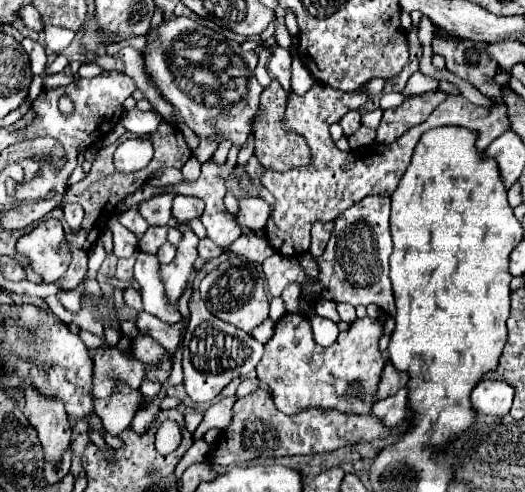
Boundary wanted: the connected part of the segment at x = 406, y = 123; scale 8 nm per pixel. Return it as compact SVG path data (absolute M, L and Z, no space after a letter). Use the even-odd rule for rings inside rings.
M425 92L421 96L409 96L399 108L385 110L381 124L377 128L377 142L379 144L393 144L399 136L403 136L411 126L421 124L427 116L445 100L445 92Z

